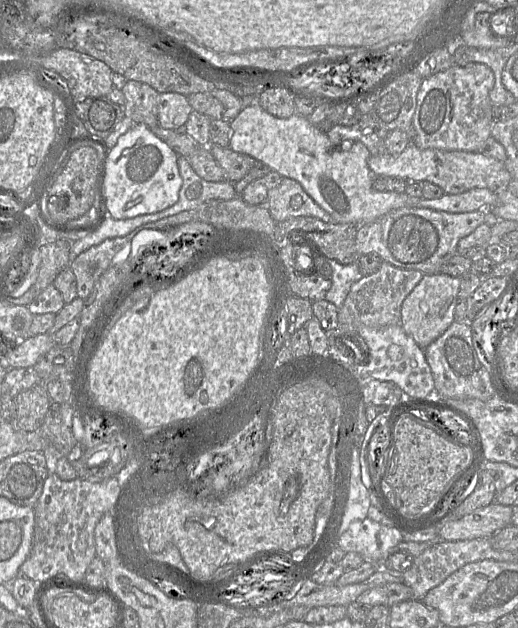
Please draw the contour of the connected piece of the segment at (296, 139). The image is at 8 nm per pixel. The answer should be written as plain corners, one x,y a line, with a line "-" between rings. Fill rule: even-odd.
258,101
244,108
237,117
230,122
232,137
229,148
238,153
244,153
268,165
271,170
282,177
294,179
300,183
305,192
333,218
333,222
348,225
366,225
372,223
392,210
412,207
428,208
447,213
466,213
496,206
498,197
495,192
487,188
475,188
460,194
444,194
438,199
424,199
410,197
406,193
379,192
373,187
376,175
370,170
368,160
371,156
367,147
361,142
352,143
348,151
342,151
341,145
333,145
327,133
321,132
312,125
307,118
295,113
289,118
277,118
265,111

